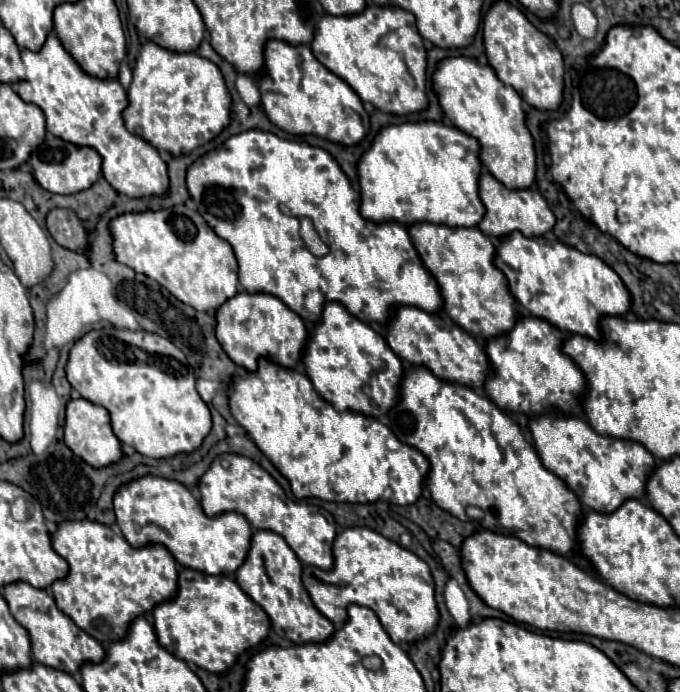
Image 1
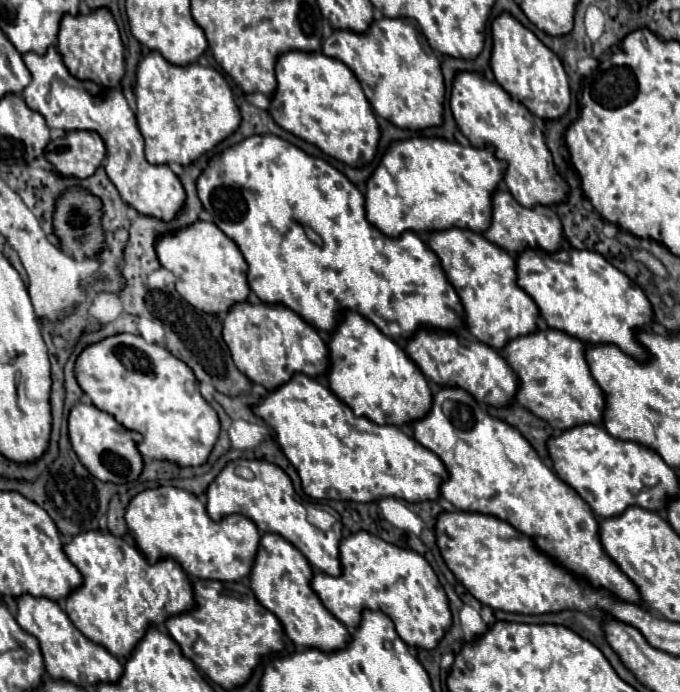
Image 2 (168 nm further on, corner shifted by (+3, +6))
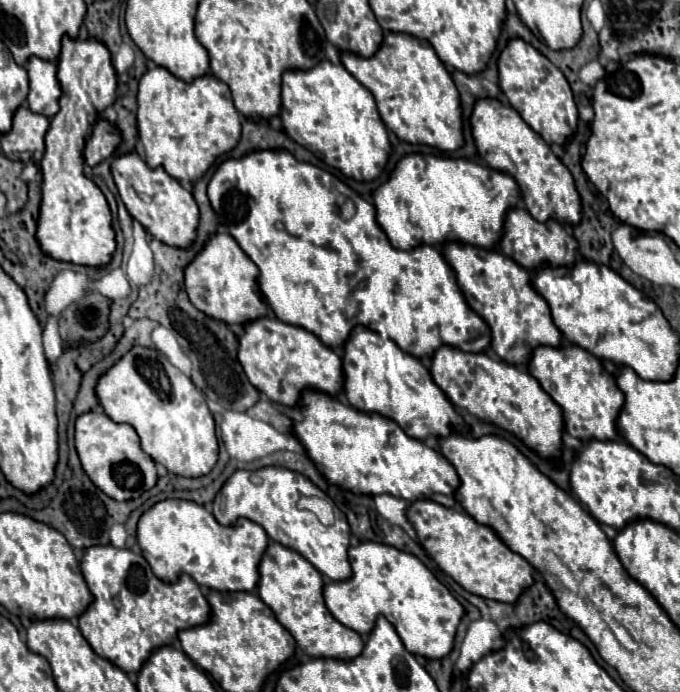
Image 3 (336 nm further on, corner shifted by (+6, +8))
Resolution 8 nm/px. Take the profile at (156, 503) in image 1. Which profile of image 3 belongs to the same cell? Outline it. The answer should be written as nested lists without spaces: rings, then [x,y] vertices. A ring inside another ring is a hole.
[[[163,500],[155,504],[141,516],[137,526],[137,540],[145,560],[151,564],[159,580],[177,582],[181,574],[187,574],[199,586],[217,592],[253,592],[259,582],[259,562],[271,542],[267,532],[259,524],[243,518],[237,522],[237,526],[221,526],[205,506],[189,500]]]

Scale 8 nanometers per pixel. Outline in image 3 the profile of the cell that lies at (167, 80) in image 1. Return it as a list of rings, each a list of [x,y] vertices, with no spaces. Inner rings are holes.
[[[151,68],[143,74],[139,82],[137,94],[139,110],[137,110],[137,124],[139,124],[139,138],[145,148],[145,160],[151,168],[163,166],[169,176],[179,182],[197,182],[203,174],[213,166],[213,162],[221,156],[231,152],[239,138],[241,138],[241,116],[233,106],[233,96],[227,84],[217,80],[215,76],[201,76],[191,84],[175,78],[165,68]]]

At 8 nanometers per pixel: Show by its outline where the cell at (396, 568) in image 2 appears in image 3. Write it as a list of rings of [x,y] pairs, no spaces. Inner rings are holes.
[[[361,542],[349,550],[349,562],[353,576],[325,586],[325,604],[341,624],[357,634],[369,634],[377,616],[385,616],[411,654],[441,660],[453,650],[455,632],[465,616],[465,608],[419,558],[387,544]]]

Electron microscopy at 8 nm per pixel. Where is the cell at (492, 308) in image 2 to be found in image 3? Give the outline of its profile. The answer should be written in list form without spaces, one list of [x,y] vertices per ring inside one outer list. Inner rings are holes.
[[[455,242],[445,246],[445,258],[457,274],[467,304],[489,324],[493,336],[491,348],[503,362],[527,366],[535,348],[559,348],[563,344],[563,334],[553,324],[549,304],[533,288],[531,276],[523,266],[503,256],[499,250],[483,250]]]

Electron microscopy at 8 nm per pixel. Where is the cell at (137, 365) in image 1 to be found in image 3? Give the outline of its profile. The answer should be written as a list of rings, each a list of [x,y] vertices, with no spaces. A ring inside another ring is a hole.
[[[135,346],[99,380],[97,396],[107,416],[113,422],[131,424],[141,438],[143,452],[169,472],[183,478],[201,478],[217,464],[219,446],[215,420],[207,408],[205,396],[165,354]]]

